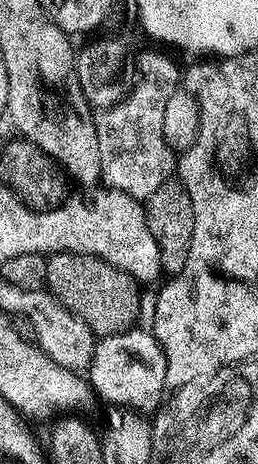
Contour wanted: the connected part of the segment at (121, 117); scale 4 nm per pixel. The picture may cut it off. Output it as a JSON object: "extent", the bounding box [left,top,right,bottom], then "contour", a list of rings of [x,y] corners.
{"extent":[93,49,181,200],"contour":[[[162,49],[147,50],[139,58],[139,70],[143,79],[130,87],[129,93],[122,102],[110,106],[107,110],[98,111],[93,118],[93,145],[101,151],[101,178],[110,189],[120,190],[129,196],[146,200],[161,188],[176,173],[177,154],[165,144],[165,104],[173,92],[181,86],[181,66]]]}

